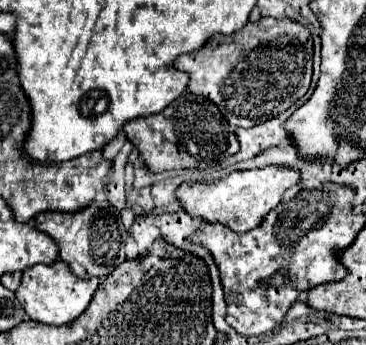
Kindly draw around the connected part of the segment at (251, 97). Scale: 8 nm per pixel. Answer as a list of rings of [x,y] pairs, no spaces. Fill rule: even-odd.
[[[261,17],[257,23],[247,23],[233,35],[215,35],[195,53],[179,55],[175,69],[189,73],[189,91],[211,99],[229,125],[255,127],[271,117],[277,117],[301,99],[311,83],[313,41],[297,21]]]

